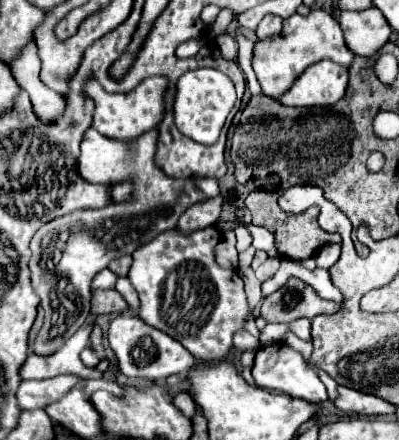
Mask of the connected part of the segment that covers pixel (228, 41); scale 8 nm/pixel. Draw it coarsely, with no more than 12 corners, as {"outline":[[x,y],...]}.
{"outline":[[224,33],[216,39],[224,59],[238,57],[238,45],[232,35]]}

